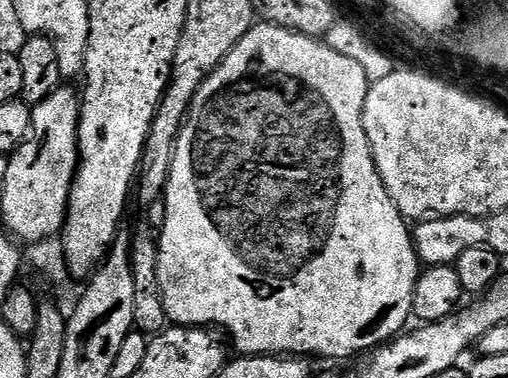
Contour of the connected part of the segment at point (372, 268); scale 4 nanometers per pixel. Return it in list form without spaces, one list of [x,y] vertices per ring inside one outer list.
[[[262,21],[256,22],[251,31],[245,33],[245,37],[241,37],[238,45],[221,61],[219,68],[205,80],[191,102],[187,119],[184,121],[181,133],[175,142],[173,165],[171,166],[165,192],[167,208],[163,211],[163,232],[158,232],[157,235],[161,297],[165,305],[165,313],[172,324],[180,327],[206,327],[211,329],[224,327],[231,334],[231,339],[235,342],[236,352],[239,355],[293,355],[296,357],[316,357],[315,355],[320,355],[323,359],[347,359],[350,355],[361,354],[362,351],[368,350],[367,352],[370,352],[372,349],[378,349],[383,344],[391,342],[408,326],[408,324],[406,325],[407,318],[410,320],[413,315],[413,297],[415,296],[415,286],[421,274],[421,264],[419,255],[415,252],[412,228],[409,226],[408,220],[404,219],[401,212],[397,209],[393,197],[389,197],[389,193],[379,176],[375,157],[371,152],[371,145],[365,131],[365,121],[363,120],[368,86],[369,80],[365,69],[361,65],[357,65],[357,61],[353,61],[349,57],[334,51],[322,38],[314,35],[302,35],[300,31],[290,31],[284,27],[278,27],[272,23],[264,23]]]

